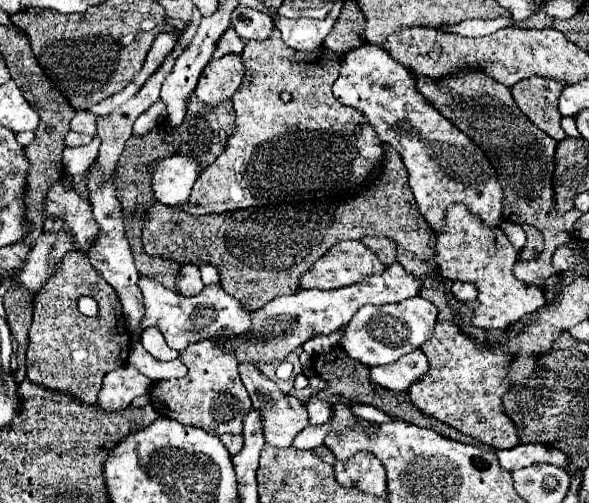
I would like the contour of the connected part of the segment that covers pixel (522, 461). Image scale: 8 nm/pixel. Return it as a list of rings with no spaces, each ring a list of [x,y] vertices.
[[[521,443],[519,447],[513,447],[509,451],[497,451],[497,457],[499,457],[499,463],[501,467],[505,467],[507,471],[513,471],[513,469],[523,469],[523,467],[529,467],[529,465],[537,465],[537,463],[553,463],[555,467],[561,467],[565,469],[569,475],[573,475],[573,471],[569,469],[569,459],[559,453],[559,451],[551,451],[549,447],[545,445],[537,445],[537,443]]]

